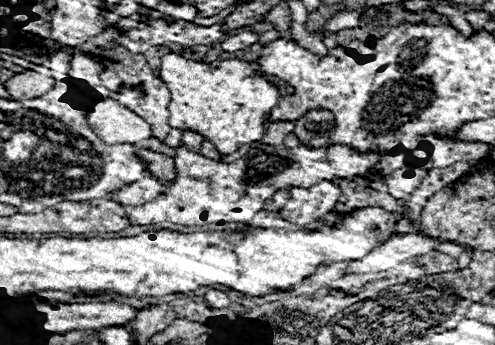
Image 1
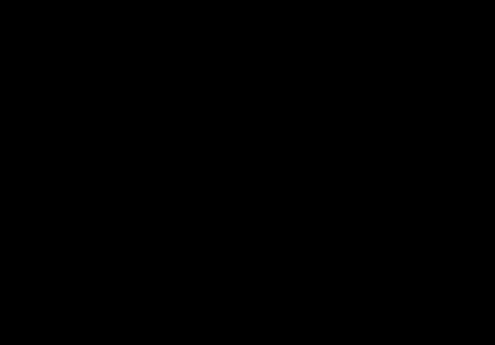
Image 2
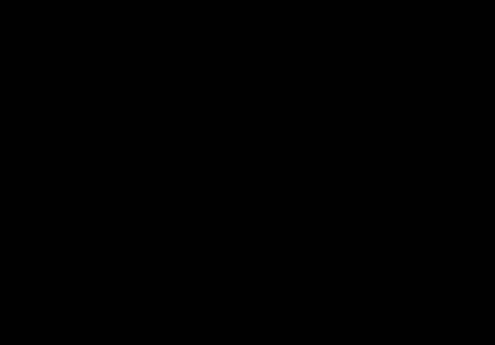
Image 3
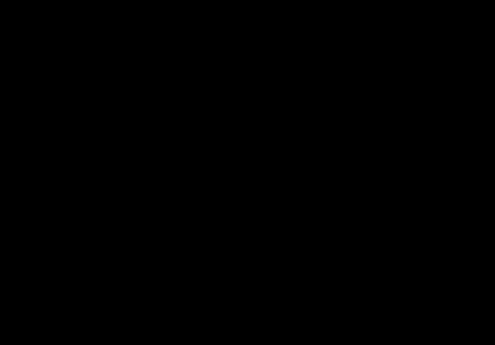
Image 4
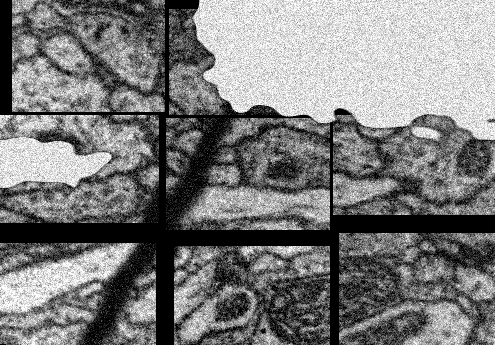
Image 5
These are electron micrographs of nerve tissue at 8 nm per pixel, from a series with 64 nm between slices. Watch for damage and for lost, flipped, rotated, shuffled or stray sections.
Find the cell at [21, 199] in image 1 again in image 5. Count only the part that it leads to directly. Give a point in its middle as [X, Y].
[29, 130]

